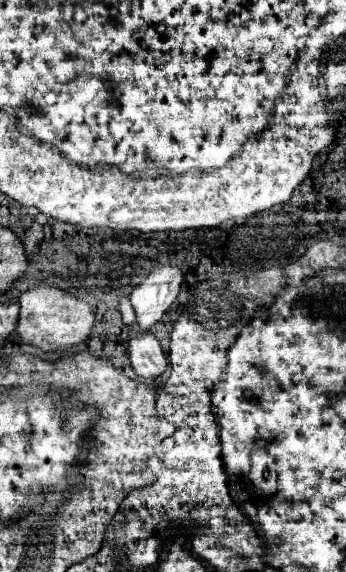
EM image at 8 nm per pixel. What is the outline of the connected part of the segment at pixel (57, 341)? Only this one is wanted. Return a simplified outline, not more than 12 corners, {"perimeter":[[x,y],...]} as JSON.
{"perimeter":[[62,289],[20,295],[16,333],[46,353],[84,343],[94,313]]}

